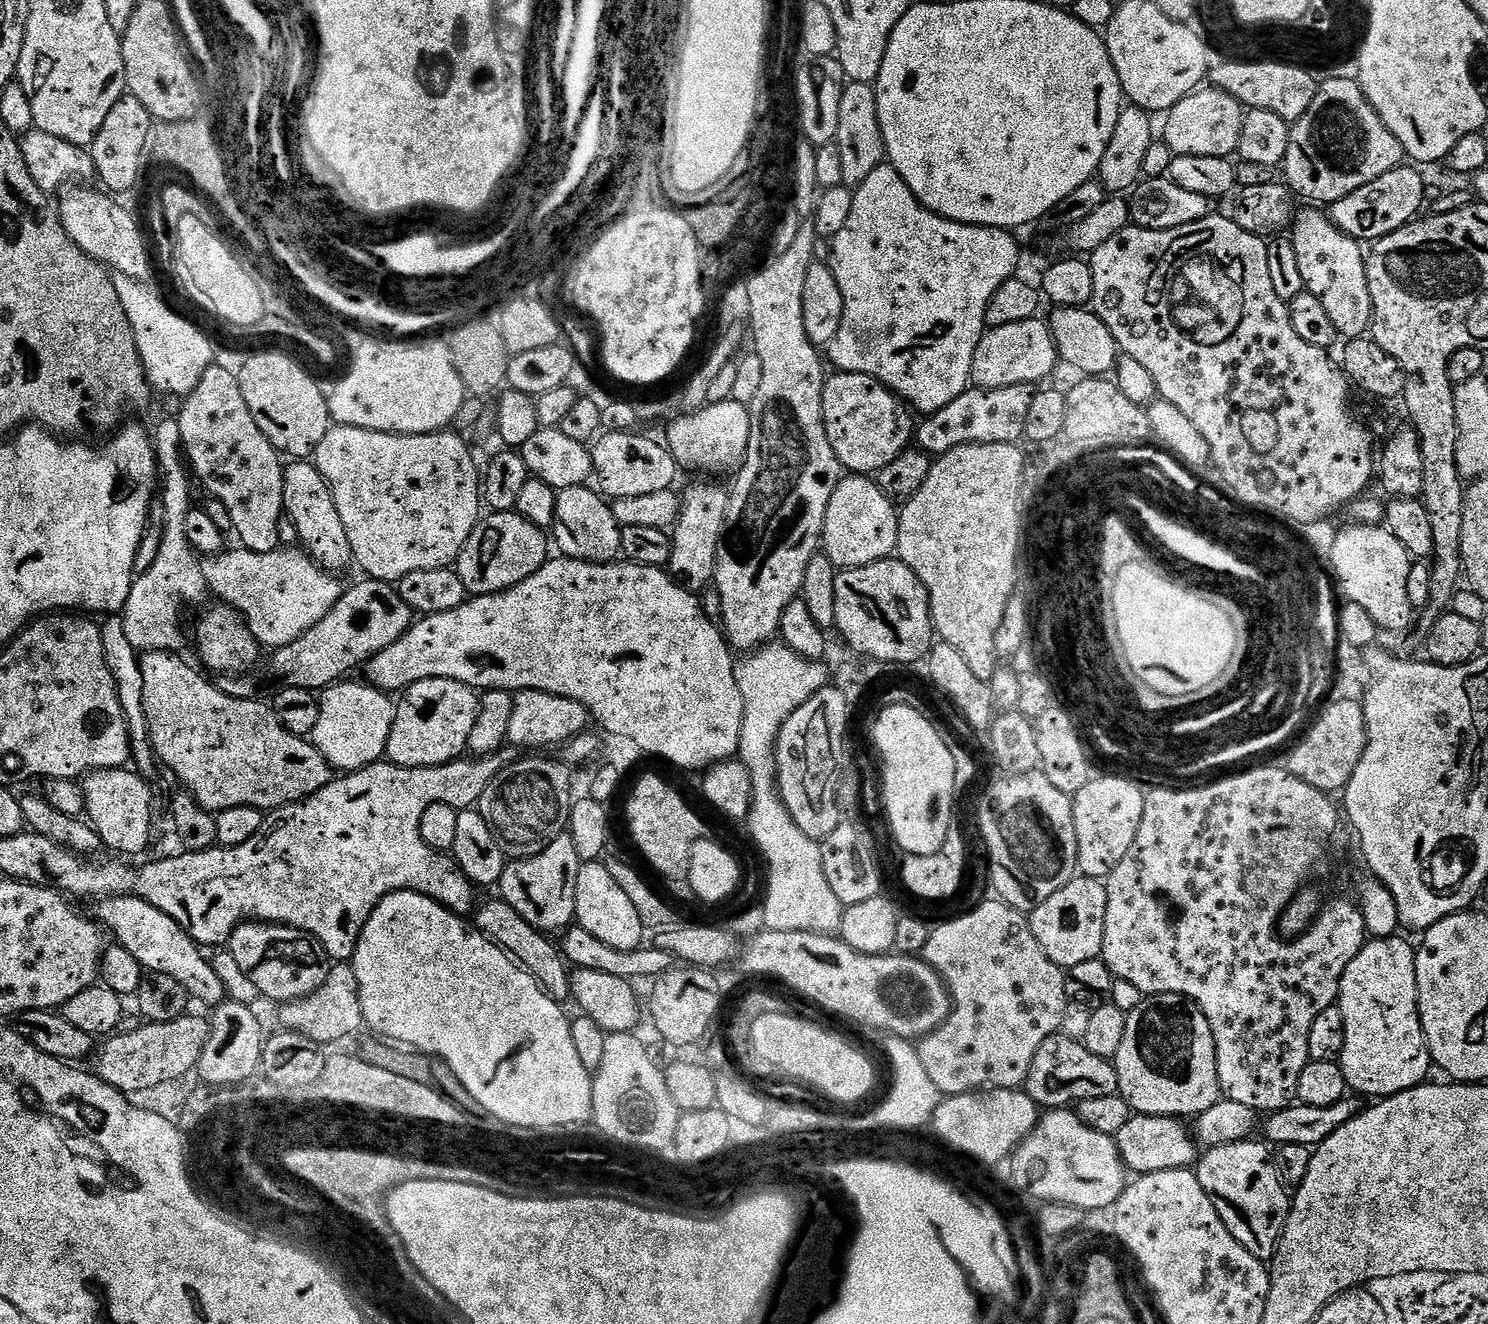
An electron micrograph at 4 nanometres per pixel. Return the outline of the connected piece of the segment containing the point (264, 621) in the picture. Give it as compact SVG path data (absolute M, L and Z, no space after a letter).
M281 546L274 551L270 552L254 552L245 548L237 548L238 550L232 550L230 548L225 549L222 552L215 554L214 556L207 556L201 561L202 574L203 578L206 580L209 593L215 598L218 598L217 601L220 601L223 605L233 608L237 613L240 614L240 617L243 619L246 626L251 631L251 634L259 642L261 647L267 648L270 650L275 650L281 648L284 645L289 645L290 642L296 641L298 638L304 636L307 630L310 630L311 626L316 626L318 622L322 620L334 608L338 602L338 598L341 597L344 586L343 583L340 584L339 577L336 577L333 573L325 572L319 564L316 564L312 561L311 556L301 549L292 547L292 546Z

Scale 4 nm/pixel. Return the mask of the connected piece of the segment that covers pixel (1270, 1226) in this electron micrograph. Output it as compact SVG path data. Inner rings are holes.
M1247 1139L1207 1149L1199 1157L1194 1171L1198 1182L1202 1182L1202 1190L1206 1190L1210 1202L1214 1202L1214 1210L1218 1210L1226 1230L1230 1230L1254 1258L1268 1262L1275 1257L1288 1221L1290 1192L1284 1189L1281 1169L1276 1160L1272 1161L1269 1145L1252 1143Z

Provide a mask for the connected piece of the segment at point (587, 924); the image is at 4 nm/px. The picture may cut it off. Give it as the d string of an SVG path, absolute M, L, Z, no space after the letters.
M584 862L578 870L578 886L574 886L574 906L576 907L575 923L579 927L590 930L598 942L606 942L606 946L614 946L614 950L634 950L645 943L646 929L642 918L638 918L638 910L634 910L634 902L622 891L622 886L614 882L610 870L606 870L603 862Z

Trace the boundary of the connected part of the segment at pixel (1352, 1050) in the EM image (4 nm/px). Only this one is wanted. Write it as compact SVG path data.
M1399 935L1369 939L1358 958L1346 966L1346 974L1342 974L1338 1006L1346 1022L1346 1046L1338 1063L1344 1071L1349 1089L1353 1093L1361 1092L1356 1093L1361 1097L1387 1098L1402 1090L1410 1090L1425 1083L1429 1079L1428 1071L1434 1068L1420 1021L1420 995L1416 985L1417 949L1400 939Z

